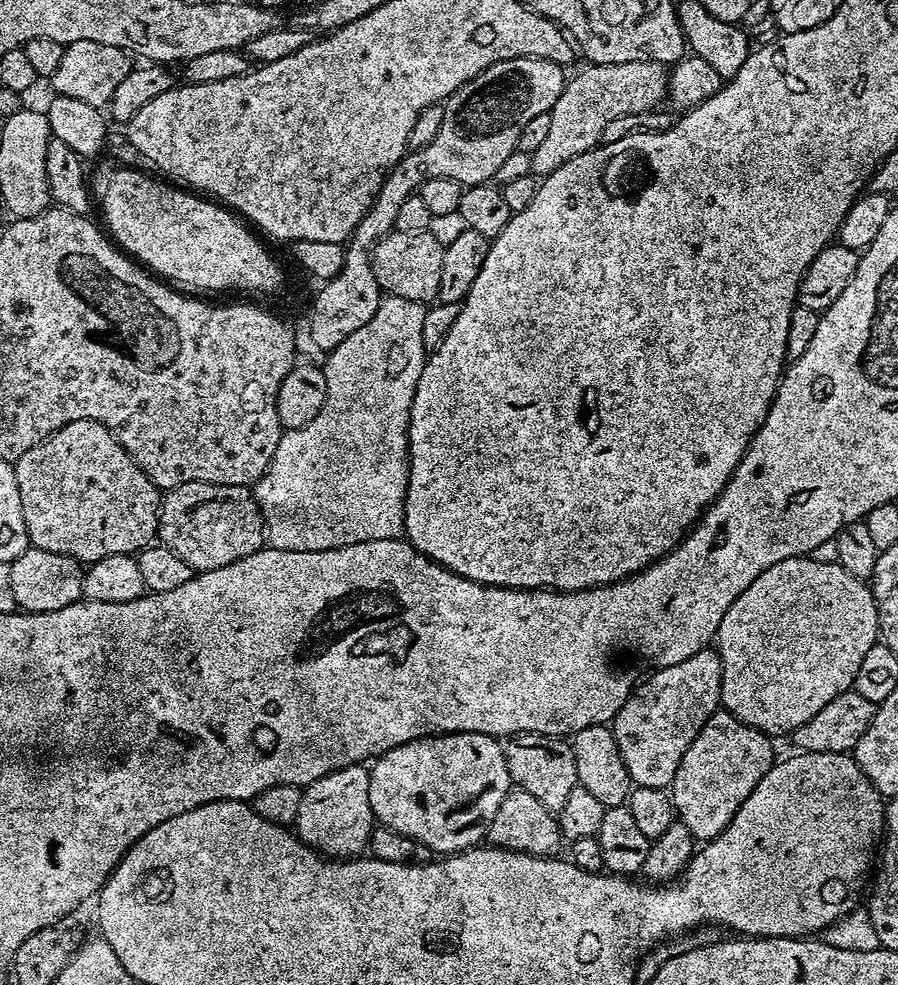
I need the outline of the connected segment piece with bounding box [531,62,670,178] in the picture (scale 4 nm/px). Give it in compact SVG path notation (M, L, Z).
M618 62L617 64L588 64L577 74L565 83L562 94L558 102L554 102L550 118L550 130L546 134L546 139L542 141L542 146L531 153L532 169L537 177L543 178L551 172L560 172L565 166L571 165L572 160L583 152L589 152L591 148L597 147L602 138L602 130L606 130L606 122L614 118L622 118L626 114L635 112L650 112L661 107L660 104L669 95L668 86L669 69L663 64L654 62Z

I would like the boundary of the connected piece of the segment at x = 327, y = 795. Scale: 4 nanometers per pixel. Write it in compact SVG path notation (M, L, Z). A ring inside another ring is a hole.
M364 764L334 770L303 789L294 831L315 852L329 858L359 857L367 849L373 827L370 771Z

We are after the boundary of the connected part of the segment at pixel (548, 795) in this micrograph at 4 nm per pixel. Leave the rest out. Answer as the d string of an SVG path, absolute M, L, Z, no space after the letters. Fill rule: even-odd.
M524 732L504 744L504 757L513 785L526 790L526 794L534 794L554 814L560 813L570 790L578 786L578 766L574 766L574 750L567 739Z

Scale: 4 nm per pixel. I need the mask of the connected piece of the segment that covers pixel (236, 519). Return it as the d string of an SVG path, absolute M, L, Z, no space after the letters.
M186 482L163 493L160 502L159 543L183 558L196 572L218 570L265 547L264 519L256 493L247 484L222 486L210 482Z

